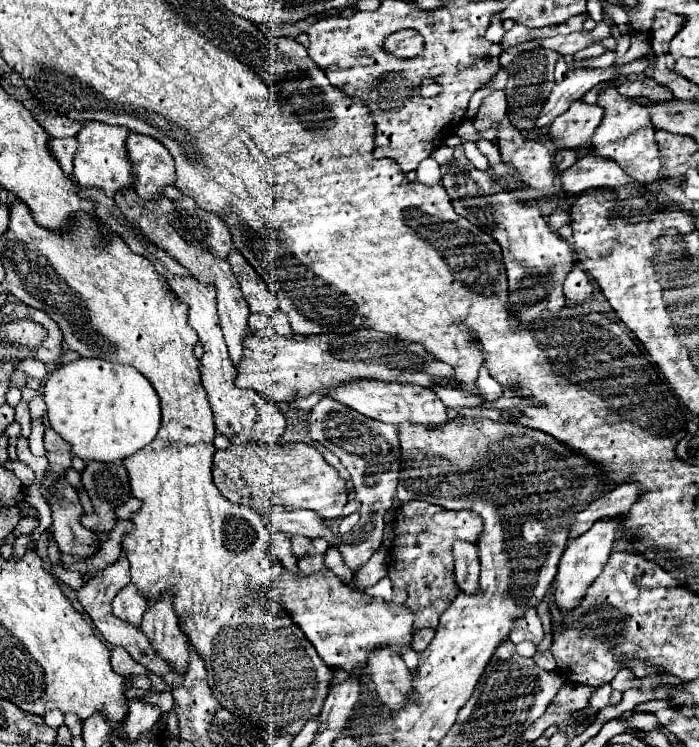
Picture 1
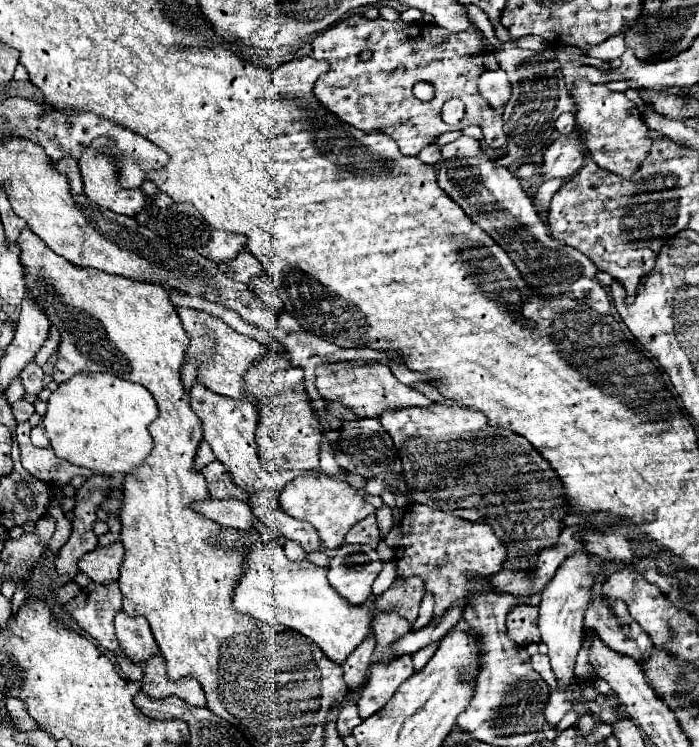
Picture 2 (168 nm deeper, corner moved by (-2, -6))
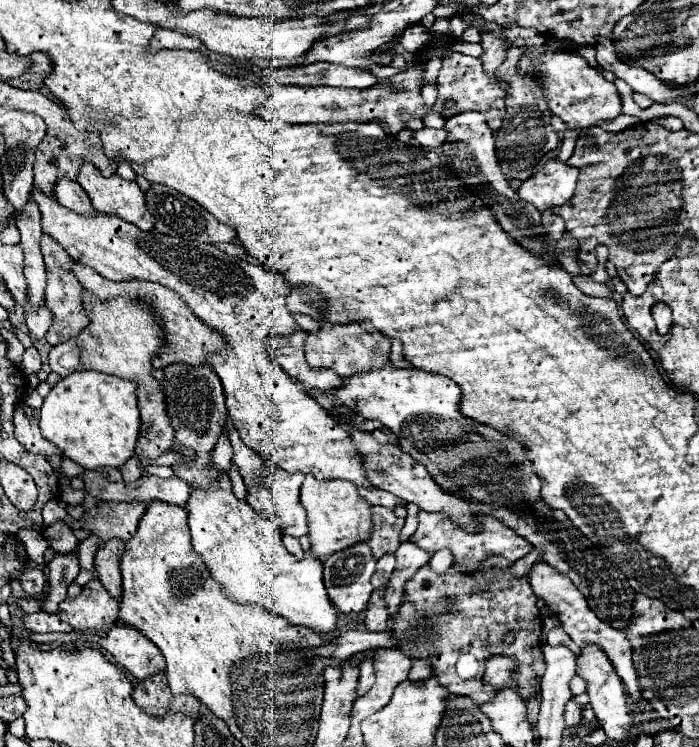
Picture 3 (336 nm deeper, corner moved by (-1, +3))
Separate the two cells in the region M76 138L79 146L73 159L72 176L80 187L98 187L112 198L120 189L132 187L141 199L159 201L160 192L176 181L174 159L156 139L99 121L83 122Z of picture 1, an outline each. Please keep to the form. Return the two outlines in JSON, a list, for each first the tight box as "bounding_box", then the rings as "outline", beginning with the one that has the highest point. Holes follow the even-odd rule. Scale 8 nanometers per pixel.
[{"bounding_box":[73,121,134,197],"outline":[[[99,121],[83,122],[76,138],[79,146],[73,159],[74,180],[80,187],[98,187],[108,197],[114,197],[117,191],[134,185],[132,167],[126,153],[126,142],[130,131],[127,127],[108,125]]]},{"bounding_box":[126,132,176,201],"outline":[[[130,132],[126,153],[134,176],[134,191],[141,199],[159,201],[160,192],[176,181],[174,159],[156,139]]]}]

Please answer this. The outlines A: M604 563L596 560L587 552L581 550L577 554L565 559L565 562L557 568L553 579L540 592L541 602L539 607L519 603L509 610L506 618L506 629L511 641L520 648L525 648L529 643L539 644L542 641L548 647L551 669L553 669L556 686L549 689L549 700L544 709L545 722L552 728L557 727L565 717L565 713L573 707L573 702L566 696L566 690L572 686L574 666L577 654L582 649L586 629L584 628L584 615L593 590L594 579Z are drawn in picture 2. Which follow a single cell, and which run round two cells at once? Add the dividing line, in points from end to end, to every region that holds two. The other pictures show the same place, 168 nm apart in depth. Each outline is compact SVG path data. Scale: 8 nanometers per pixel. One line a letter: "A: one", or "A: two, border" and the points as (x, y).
A: two, border (538, 607), (537, 631), (540, 640)

